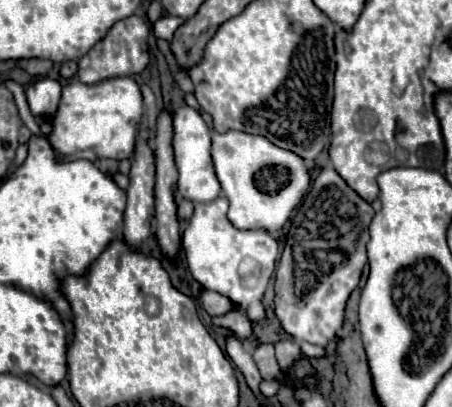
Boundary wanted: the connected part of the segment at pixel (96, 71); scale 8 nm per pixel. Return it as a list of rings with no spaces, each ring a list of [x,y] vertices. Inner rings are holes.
[[[129,16],[125,20],[119,20],[109,34],[99,40],[81,60],[79,60],[79,72],[77,78],[85,84],[95,84],[99,80],[105,78],[115,78],[115,76],[135,76],[139,74],[147,62],[149,62],[149,52],[147,52],[147,36],[149,36],[149,28],[143,22],[143,18]]]

